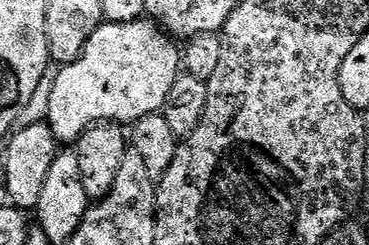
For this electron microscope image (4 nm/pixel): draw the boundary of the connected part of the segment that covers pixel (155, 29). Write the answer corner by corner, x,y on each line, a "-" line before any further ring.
150,20
133,24
101,25
85,46
85,52
73,64
54,75
53,96
49,98
46,123
55,134
56,143
75,144
90,126
100,122
134,124
147,114
157,114
167,105
167,97
181,73
181,50
170,34

